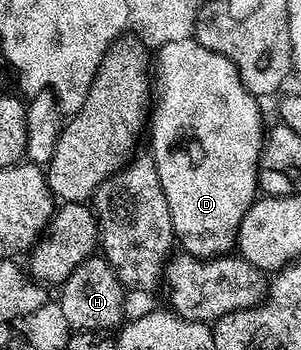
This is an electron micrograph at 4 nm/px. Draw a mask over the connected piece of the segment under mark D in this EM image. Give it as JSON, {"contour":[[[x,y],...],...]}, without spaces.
{"contour":[[[194,38],[166,42],[157,48],[159,57],[153,60],[153,111],[149,117],[149,136],[151,132],[151,148],[157,166],[157,174],[161,178],[161,190],[165,190],[165,202],[169,202],[169,214],[173,214],[173,230],[178,247],[186,255],[200,258],[226,256],[236,247],[239,239],[241,218],[251,209],[259,192],[259,156],[263,152],[265,127],[263,128],[263,112],[259,109],[260,97],[254,96],[241,82],[237,66],[229,62],[221,54],[198,44]]]}

